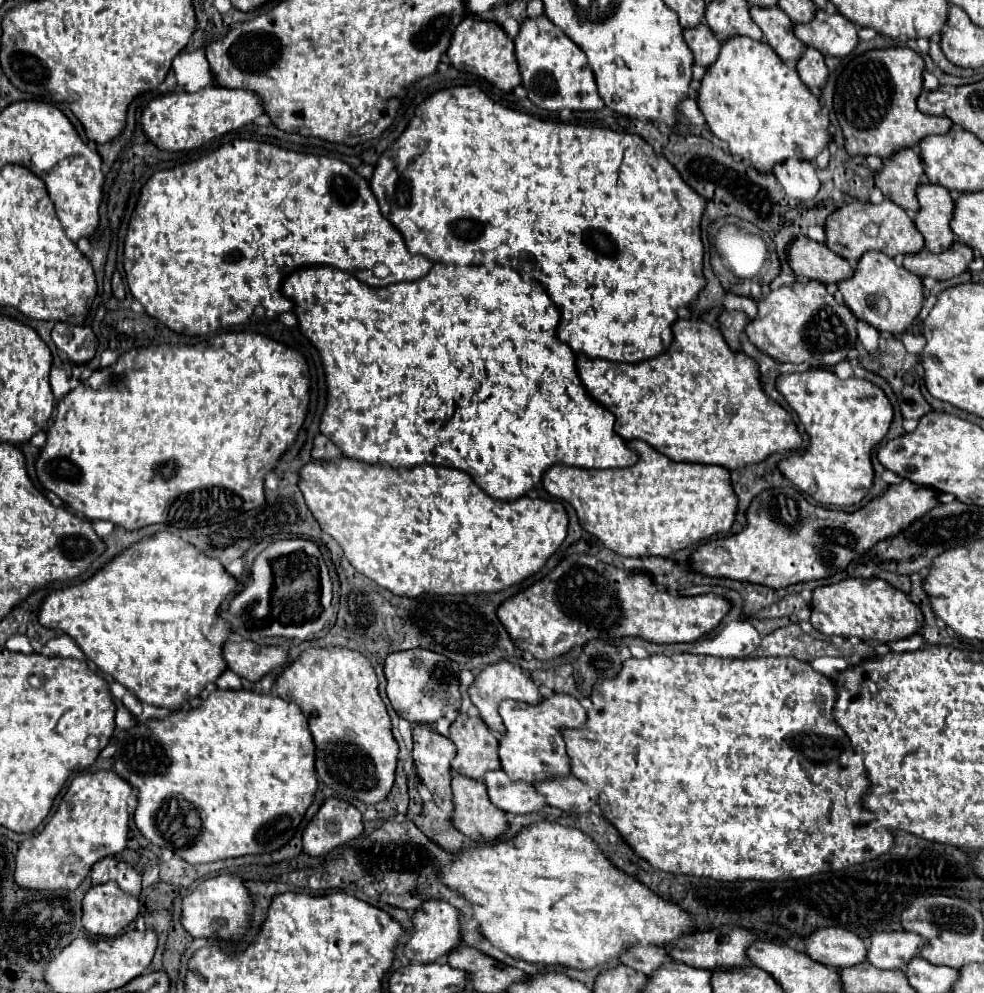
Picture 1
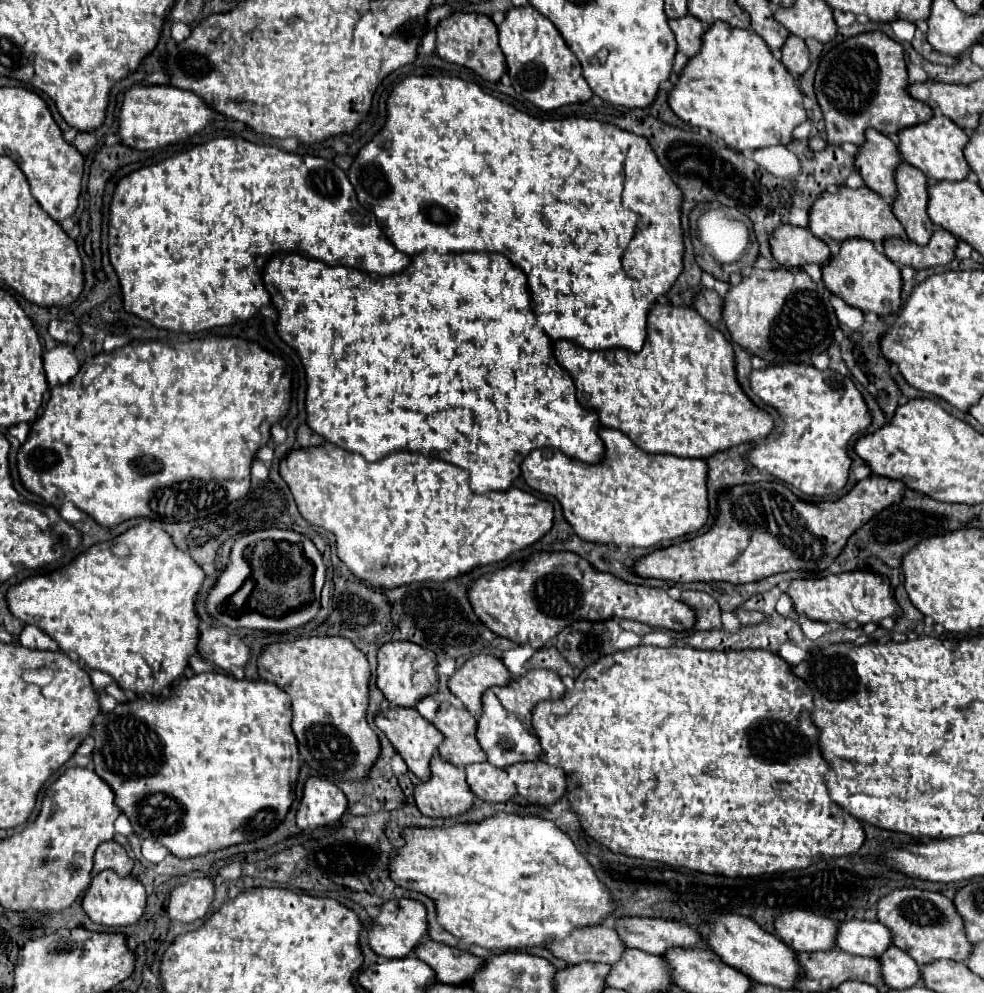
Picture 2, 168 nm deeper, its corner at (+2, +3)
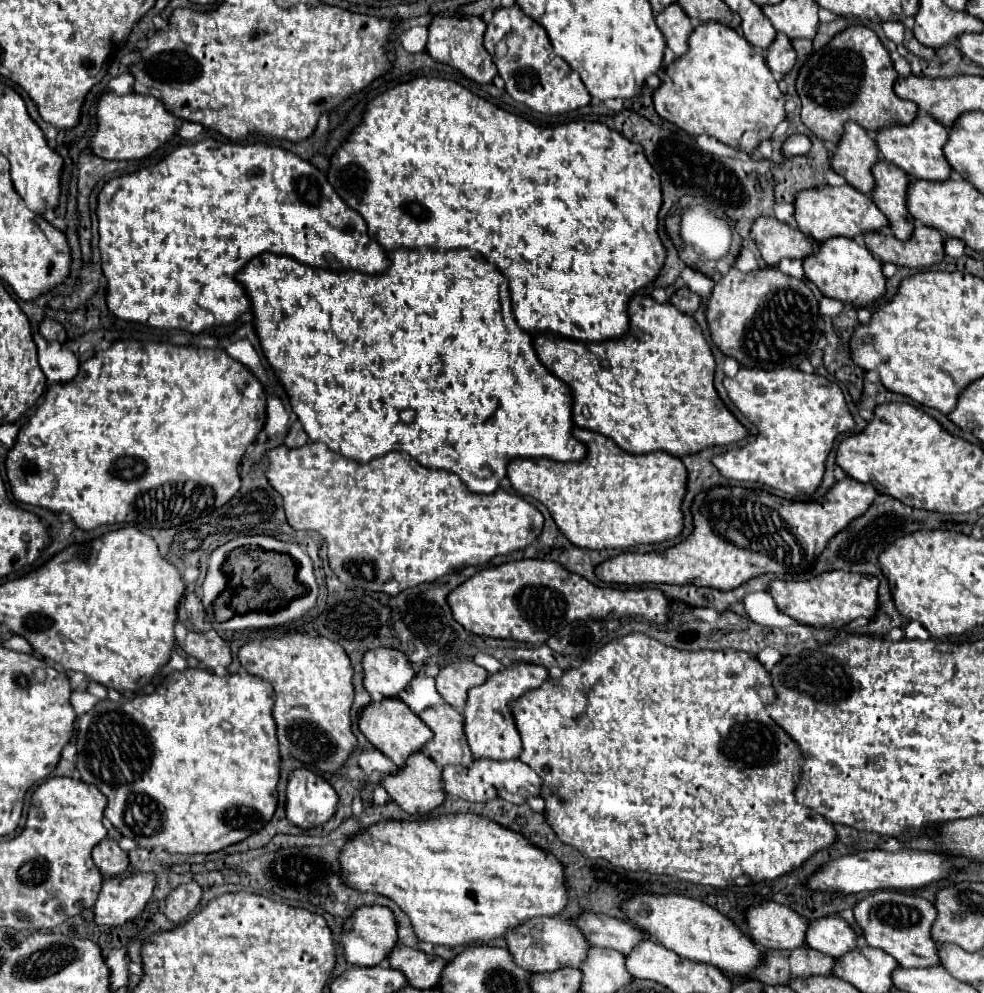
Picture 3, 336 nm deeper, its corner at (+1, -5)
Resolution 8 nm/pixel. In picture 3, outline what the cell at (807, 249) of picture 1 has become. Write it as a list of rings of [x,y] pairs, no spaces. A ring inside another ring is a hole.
[[[758,218],[752,226],[752,236],[768,266],[778,266],[784,258],[804,260],[814,254],[812,242],[800,230],[776,218]]]

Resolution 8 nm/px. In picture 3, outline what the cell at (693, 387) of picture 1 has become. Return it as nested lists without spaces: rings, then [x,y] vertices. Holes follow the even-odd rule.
[[[636,294],[628,304],[630,334],[608,342],[574,342],[558,334],[534,336],[534,348],[542,364],[566,382],[574,392],[572,418],[580,428],[594,430],[612,438],[628,454],[650,454],[656,450],[678,458],[702,452],[708,446],[726,446],[744,440],[750,432],[728,410],[714,388],[716,360],[702,328],[692,316],[678,312],[670,302],[660,304],[654,298]]]

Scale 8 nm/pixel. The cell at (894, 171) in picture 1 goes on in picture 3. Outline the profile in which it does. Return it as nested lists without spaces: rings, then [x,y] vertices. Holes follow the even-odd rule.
[[[848,122],[838,150],[832,154],[832,170],[846,178],[850,186],[866,196],[872,196],[874,176],[872,168],[880,160],[876,142],[856,122]]]

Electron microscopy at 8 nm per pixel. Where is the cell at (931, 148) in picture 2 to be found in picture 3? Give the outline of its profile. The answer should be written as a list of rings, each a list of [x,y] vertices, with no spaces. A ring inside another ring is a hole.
[[[918,112],[918,118],[908,124],[908,126],[892,126],[892,128],[882,128],[878,130],[878,148],[882,152],[882,156],[896,164],[898,168],[902,168],[910,180],[948,180],[950,178],[950,164],[942,152],[942,146],[944,146],[944,140],[948,138],[948,130],[938,124],[928,112]]]

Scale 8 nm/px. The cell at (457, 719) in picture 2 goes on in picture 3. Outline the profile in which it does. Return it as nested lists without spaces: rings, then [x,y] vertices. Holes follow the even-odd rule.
[[[440,704],[420,714],[424,724],[434,732],[434,738],[426,744],[426,752],[440,766],[470,766],[474,762],[466,734],[462,728],[462,714],[450,704]]]

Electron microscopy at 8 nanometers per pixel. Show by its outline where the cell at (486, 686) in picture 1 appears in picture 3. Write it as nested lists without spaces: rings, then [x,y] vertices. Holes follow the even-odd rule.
[[[454,662],[440,670],[440,674],[436,676],[436,688],[450,706],[462,712],[466,708],[464,704],[466,704],[468,688],[480,686],[486,680],[488,680],[488,672],[482,666],[474,662]]]

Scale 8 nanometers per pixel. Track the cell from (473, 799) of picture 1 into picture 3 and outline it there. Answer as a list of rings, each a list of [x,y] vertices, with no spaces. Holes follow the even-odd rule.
[[[426,752],[412,754],[406,766],[400,768],[398,776],[386,776],[382,780],[382,786],[386,788],[390,798],[398,802],[398,806],[410,816],[428,816],[436,808],[440,808],[446,800],[446,790],[442,784],[442,770],[434,764],[434,760],[430,760],[430,756],[426,756]]]

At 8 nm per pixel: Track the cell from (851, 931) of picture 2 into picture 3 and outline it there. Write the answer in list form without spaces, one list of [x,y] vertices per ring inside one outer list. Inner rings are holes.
[[[826,916],[810,924],[806,932],[806,942],[810,948],[840,958],[846,952],[858,948],[864,940],[862,936],[840,916]]]

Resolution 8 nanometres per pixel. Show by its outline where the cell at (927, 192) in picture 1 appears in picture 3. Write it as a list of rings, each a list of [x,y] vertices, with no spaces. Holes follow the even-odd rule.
[[[882,158],[872,170],[876,178],[876,190],[872,192],[872,198],[876,206],[882,210],[882,214],[888,218],[892,234],[898,240],[906,242],[914,232],[914,222],[906,208],[906,192],[910,180],[898,166]]]

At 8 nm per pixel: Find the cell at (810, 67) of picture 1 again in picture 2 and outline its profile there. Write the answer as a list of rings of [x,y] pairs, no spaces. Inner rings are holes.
[[[789,34],[781,48],[781,62],[785,64],[785,68],[791,74],[801,76],[809,68],[809,50],[805,48],[805,42],[801,38]]]

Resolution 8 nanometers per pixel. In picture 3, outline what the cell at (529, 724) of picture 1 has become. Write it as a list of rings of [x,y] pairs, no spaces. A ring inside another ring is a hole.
[[[518,664],[506,668],[498,674],[490,674],[488,680],[468,690],[466,714],[464,714],[464,732],[470,744],[474,758],[482,760],[514,760],[522,754],[522,740],[518,736],[518,728],[514,724],[514,716],[510,712],[510,704],[524,696],[526,692],[540,688],[548,680],[548,670],[534,664]]]

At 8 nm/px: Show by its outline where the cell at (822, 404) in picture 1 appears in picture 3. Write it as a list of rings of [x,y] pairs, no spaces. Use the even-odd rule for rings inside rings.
[[[740,368],[734,378],[724,378],[724,386],[728,390],[730,400],[746,414],[754,426],[758,428],[758,436],[754,442],[738,450],[728,450],[712,460],[712,464],[720,470],[722,476],[746,482],[760,482],[768,488],[778,488],[792,496],[814,496],[818,486],[824,480],[826,458],[834,446],[834,440],[856,428],[856,422],[846,406],[844,394],[838,384],[830,382],[818,374],[806,374],[802,370],[776,368],[776,370],[760,370],[760,368]]]

